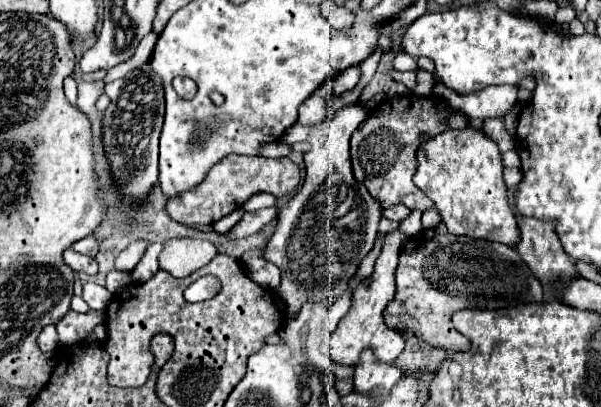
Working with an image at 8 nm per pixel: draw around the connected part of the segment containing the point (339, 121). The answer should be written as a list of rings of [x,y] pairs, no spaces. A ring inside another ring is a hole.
[[[358,99],[350,105],[344,105],[340,111],[336,111],[330,119],[322,121],[316,129],[312,129],[308,143],[312,149],[304,153],[306,163],[306,179],[302,189],[280,209],[278,225],[274,235],[270,237],[268,245],[262,251],[262,257],[272,261],[282,271],[282,285],[278,287],[278,295],[282,299],[286,315],[296,315],[304,301],[330,301],[334,293],[346,291],[348,281],[354,277],[360,261],[370,253],[376,241],[378,221],[382,217],[382,207],[370,197],[366,187],[360,187],[354,181],[352,165],[350,165],[350,137],[356,131],[356,127],[368,117],[368,105],[366,101]]]

